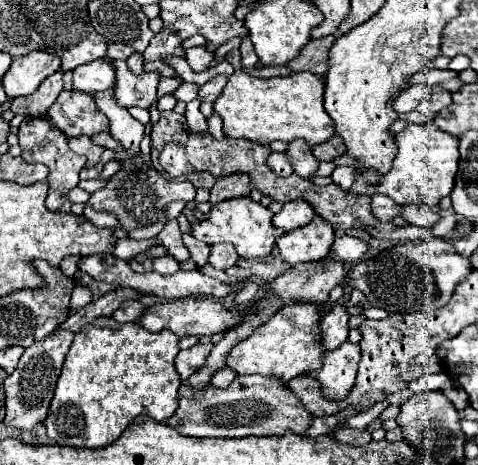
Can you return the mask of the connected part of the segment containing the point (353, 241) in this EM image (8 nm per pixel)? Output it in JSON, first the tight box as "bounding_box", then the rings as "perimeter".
{"bounding_box":[330,235,368,267],"perimeter":[[[344,235],[344,237],[340,237],[340,239],[334,241],[330,259],[338,259],[346,267],[352,267],[352,265],[356,265],[366,255],[366,251],[368,251],[368,243],[366,241],[362,241],[358,237]]]}

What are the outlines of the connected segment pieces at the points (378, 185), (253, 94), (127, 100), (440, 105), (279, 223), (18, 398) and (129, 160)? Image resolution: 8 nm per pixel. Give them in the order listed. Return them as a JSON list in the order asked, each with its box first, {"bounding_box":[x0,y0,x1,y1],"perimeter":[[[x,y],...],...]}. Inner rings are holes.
[{"bounding_box":[350,125,458,205],"perimeter":[[[408,125],[404,131],[396,135],[398,153],[394,157],[392,169],[386,175],[366,173],[360,175],[356,183],[352,185],[350,193],[360,195],[374,195],[382,193],[394,199],[398,205],[438,205],[438,201],[446,195],[450,195],[454,187],[454,179],[458,173],[458,141],[450,133],[444,133],[442,129],[436,129],[434,125]]]},{"bounding_box":[214,49,334,145],"perimeter":[[[234,49],[226,55],[226,61],[232,63],[234,73],[228,77],[228,83],[224,87],[224,93],[218,97],[214,103],[214,111],[222,117],[224,121],[224,133],[226,137],[246,137],[252,141],[260,143],[272,143],[276,139],[280,141],[294,141],[298,137],[306,139],[310,145],[324,143],[334,135],[334,125],[330,115],[324,109],[324,79],[312,73],[292,73],[290,77],[270,77],[270,79],[260,79],[252,77],[244,71],[242,61],[240,61],[240,51]]]},{"bounding_box":[112,59,160,109],"perimeter":[[[116,59],[112,61],[114,71],[116,71],[116,99],[122,107],[144,107],[150,109],[156,105],[158,95],[156,95],[156,85],[160,75],[158,73],[144,73],[144,75],[134,75],[126,61]]]},{"bounding_box":[418,87,452,113],"perimeter":[[[430,87],[430,97],[424,99],[418,109],[424,111],[424,113],[428,113],[428,111],[438,113],[438,111],[446,109],[450,103],[452,103],[452,93],[450,91],[442,89],[442,87]]]},{"bounding_box":[272,199,316,233],"perimeter":[[[296,199],[296,201],[284,203],[282,211],[272,217],[272,225],[276,225],[278,229],[282,229],[284,233],[288,233],[288,231],[294,231],[298,227],[308,225],[314,219],[314,215],[316,213],[312,211],[312,207],[306,201]]]},{"bounding_box":[4,329,74,431],"perimeter":[[[58,329],[52,335],[48,335],[46,339],[36,341],[34,345],[30,345],[22,353],[18,367],[4,381],[4,393],[6,393],[4,425],[6,427],[16,427],[16,429],[22,429],[22,431],[30,431],[46,419],[48,409],[50,409],[50,401],[54,397],[54,387],[56,387],[64,357],[70,349],[72,337],[74,337],[74,333]]]},{"bounding_box":[88,135,196,231],"perimeter":[[[94,135],[94,141],[114,151],[114,159],[120,163],[120,171],[110,177],[106,187],[94,191],[88,203],[96,211],[106,211],[106,213],[116,215],[118,221],[120,221],[120,227],[124,231],[132,231],[132,229],[138,229],[138,227],[148,227],[148,225],[154,225],[154,223],[164,223],[166,225],[168,203],[172,203],[172,201],[184,201],[184,203],[194,201],[196,187],[190,181],[172,183],[160,171],[156,171],[152,165],[146,165],[142,153],[130,153],[110,135]],[[136,207],[140,207],[140,213],[132,213],[132,211],[136,211]]]}]

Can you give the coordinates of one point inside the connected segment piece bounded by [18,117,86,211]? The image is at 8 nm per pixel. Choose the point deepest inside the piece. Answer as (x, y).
(41, 143)

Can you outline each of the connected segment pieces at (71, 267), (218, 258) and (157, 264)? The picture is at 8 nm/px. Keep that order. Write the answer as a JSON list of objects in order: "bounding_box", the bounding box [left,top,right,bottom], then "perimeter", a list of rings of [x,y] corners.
[{"bounding_box":[60,256,80,280],"perimeter":[[[70,256],[66,257],[60,264],[60,269],[66,275],[66,277],[70,277],[70,279],[74,280],[74,276],[76,271],[78,270],[77,264],[80,260],[80,257]]]},{"bounding_box":[208,243,238,269],"perimeter":[[[228,243],[212,245],[208,263],[210,263],[214,269],[228,269],[228,267],[236,265],[236,261],[238,261],[238,253],[236,253],[234,245],[228,245]]]},{"bounding_box":[154,255,180,275],"perimeter":[[[170,255],[154,259],[154,271],[160,271],[162,275],[174,275],[178,269],[180,269],[178,261],[174,257],[170,257]]]}]

